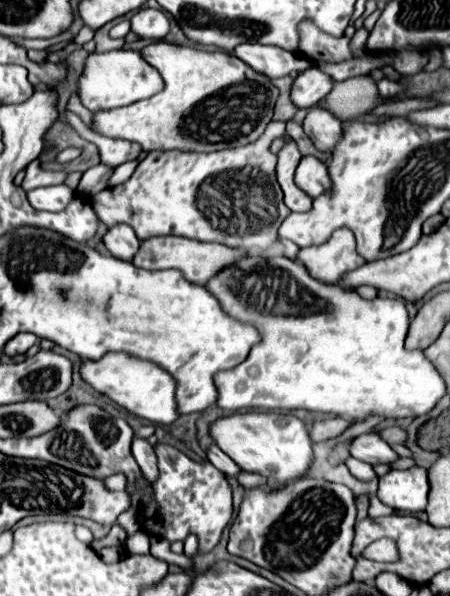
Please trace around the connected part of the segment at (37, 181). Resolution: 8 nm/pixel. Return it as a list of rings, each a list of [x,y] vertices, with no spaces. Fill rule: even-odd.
[[[34,159],[28,167],[26,167],[26,177],[24,177],[24,191],[36,189],[36,187],[46,187],[46,185],[60,185],[64,181],[66,173],[64,171],[46,171],[38,165],[38,161]]]

